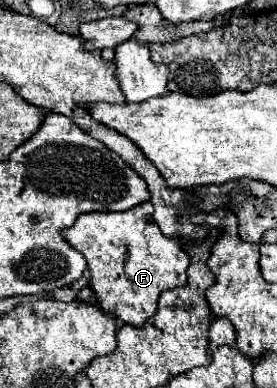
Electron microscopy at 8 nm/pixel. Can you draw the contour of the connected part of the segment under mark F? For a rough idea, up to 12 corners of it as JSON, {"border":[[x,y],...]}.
{"border":[[150,202],[82,214],[64,238],[98,304],[146,324],[190,256]]}

